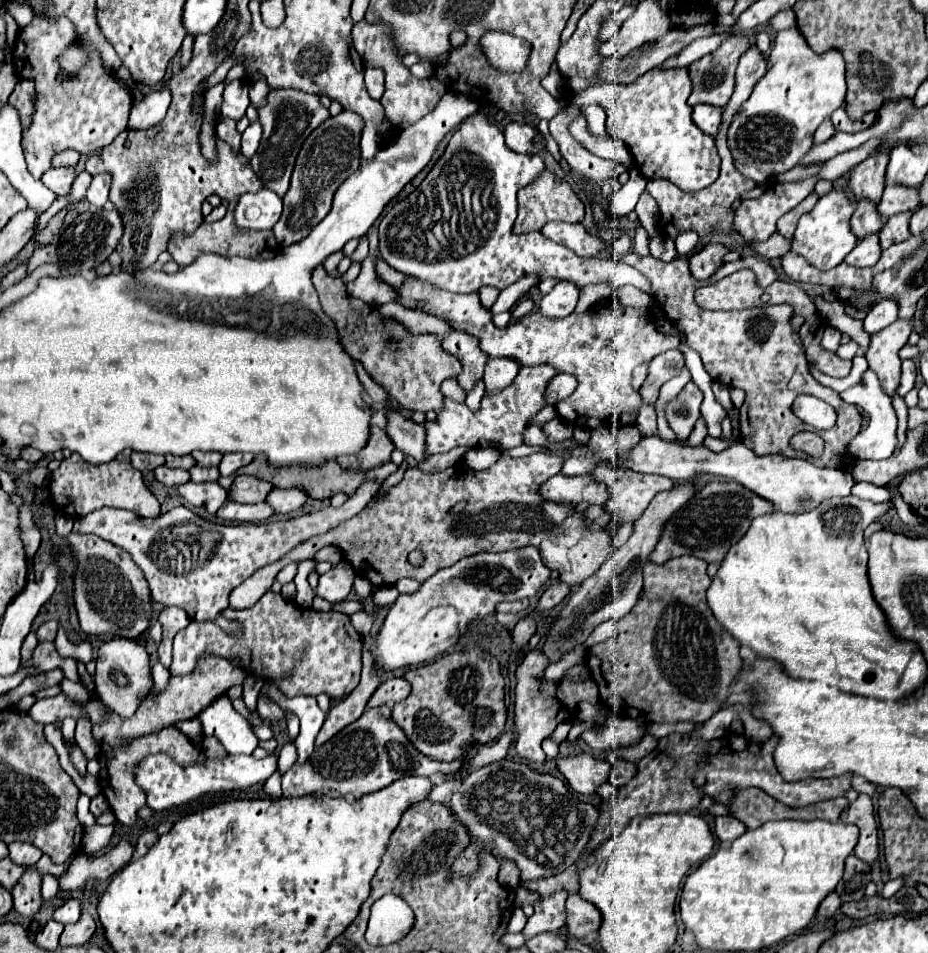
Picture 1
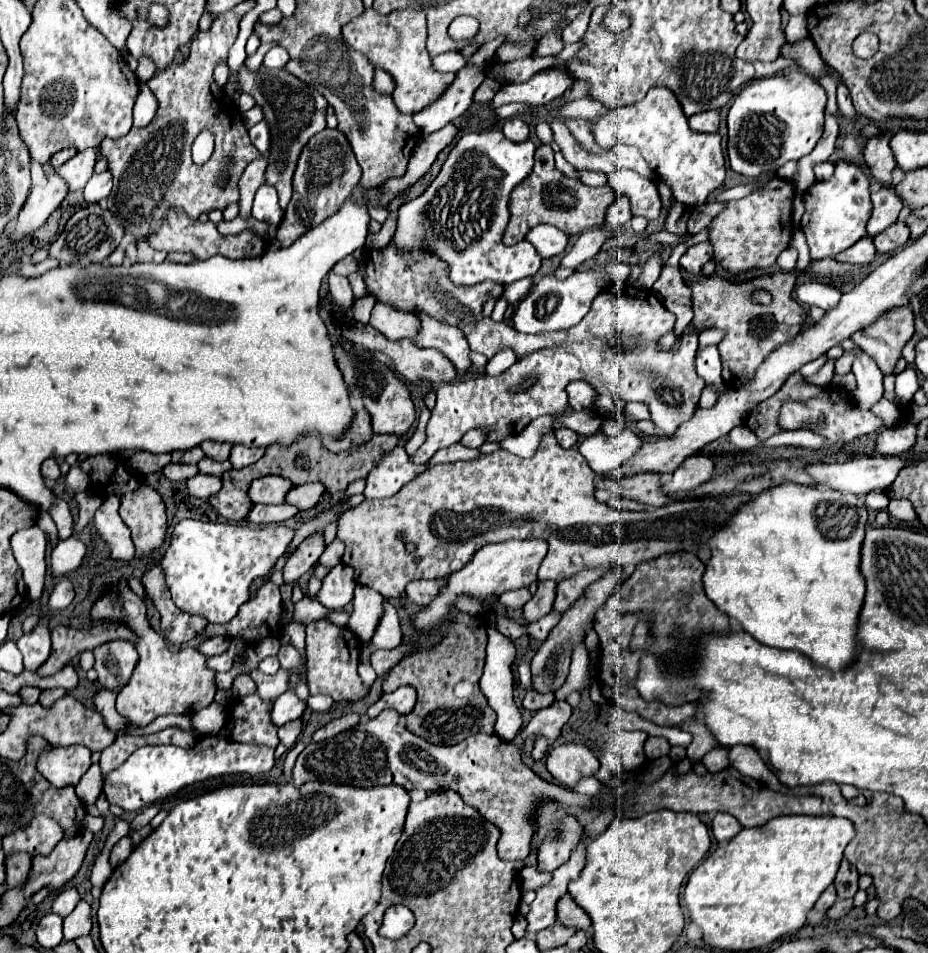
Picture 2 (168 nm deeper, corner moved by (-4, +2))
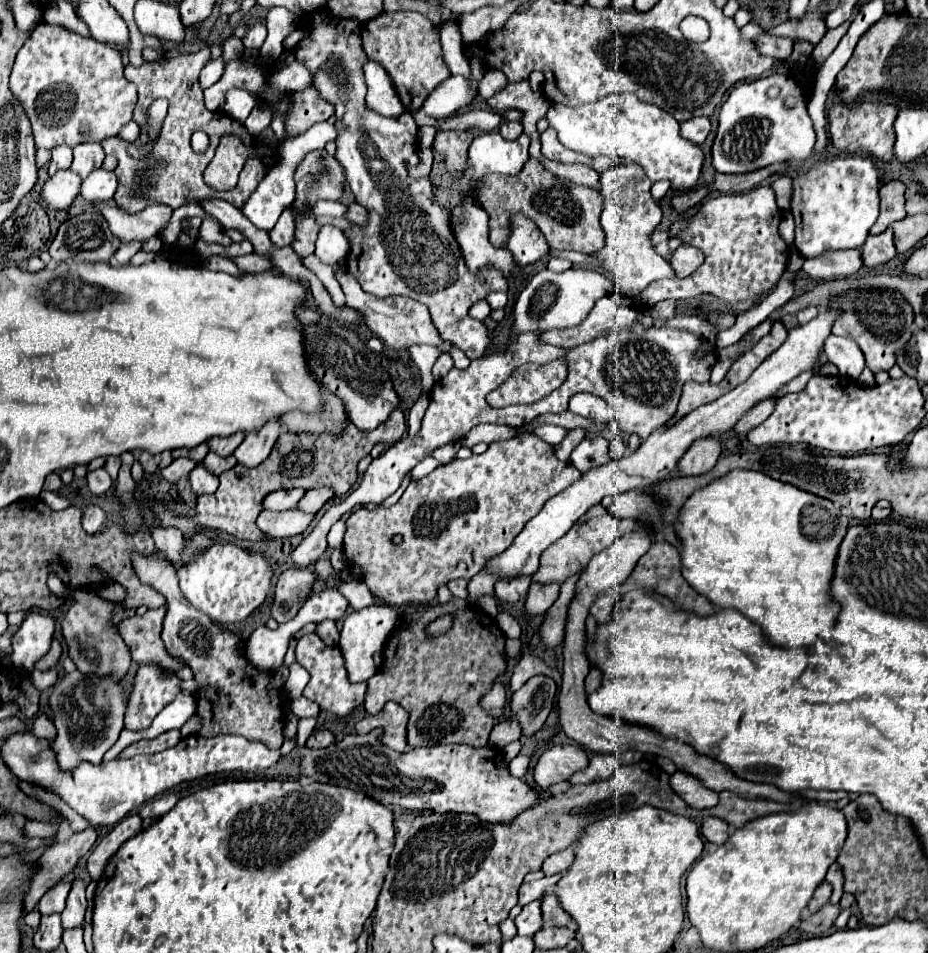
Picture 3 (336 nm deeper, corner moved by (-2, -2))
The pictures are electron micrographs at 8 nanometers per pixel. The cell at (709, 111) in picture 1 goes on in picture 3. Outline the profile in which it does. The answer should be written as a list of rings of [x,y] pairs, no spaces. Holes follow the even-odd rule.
[[[694,117],[690,121],[680,123],[680,135],[684,139],[692,141],[694,145],[702,145],[708,133],[710,133],[710,121],[708,121],[708,117]]]

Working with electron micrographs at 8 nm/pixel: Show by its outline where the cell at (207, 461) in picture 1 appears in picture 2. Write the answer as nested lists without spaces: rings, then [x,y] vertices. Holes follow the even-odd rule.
[[[202,443],[200,445],[202,451],[206,453],[206,457],[214,459],[214,461],[226,461],[230,457],[230,443]]]

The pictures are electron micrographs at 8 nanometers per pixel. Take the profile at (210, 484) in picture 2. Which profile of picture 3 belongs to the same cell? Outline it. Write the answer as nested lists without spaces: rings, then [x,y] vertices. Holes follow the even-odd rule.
[[[202,463],[196,465],[196,469],[190,473],[190,483],[196,495],[200,493],[214,493],[218,489],[218,477],[212,475]]]

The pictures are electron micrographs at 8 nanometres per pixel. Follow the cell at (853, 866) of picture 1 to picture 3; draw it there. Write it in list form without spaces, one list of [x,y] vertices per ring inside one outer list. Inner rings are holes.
[[[832,863],[828,873],[826,873],[826,881],[832,885],[832,895],[830,895],[830,903],[838,905],[840,897],[842,897],[842,869],[838,867],[838,863]]]

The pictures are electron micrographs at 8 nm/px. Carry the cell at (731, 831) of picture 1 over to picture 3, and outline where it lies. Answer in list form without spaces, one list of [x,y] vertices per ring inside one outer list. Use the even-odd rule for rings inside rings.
[[[708,817],[702,823],[702,835],[714,845],[722,845],[728,839],[728,831],[730,831],[728,823],[724,819],[718,819],[718,817]]]

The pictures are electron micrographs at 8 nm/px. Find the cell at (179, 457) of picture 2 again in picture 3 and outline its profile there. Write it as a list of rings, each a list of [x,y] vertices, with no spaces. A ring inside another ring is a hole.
[[[200,443],[194,449],[178,449],[178,451],[172,451],[174,457],[190,457],[194,461],[202,461],[206,457],[206,453],[208,453],[208,445],[206,443]]]

